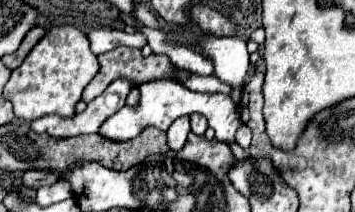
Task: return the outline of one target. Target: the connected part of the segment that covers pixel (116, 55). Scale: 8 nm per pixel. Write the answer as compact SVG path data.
M116 47L104 55L98 55L98 61L100 61L100 71L82 93L82 101L86 103L98 97L118 77L126 77L142 83L174 73L178 75L178 79L186 79L189 75L188 71L177 69L164 54L153 53L150 57L142 57L138 49L128 49L128 47Z

